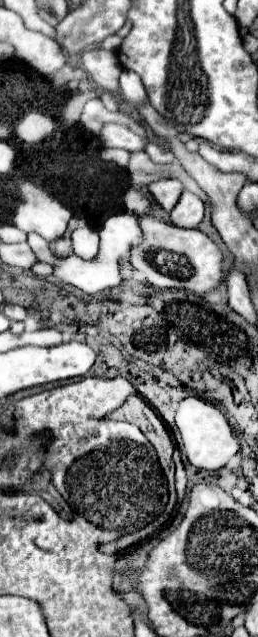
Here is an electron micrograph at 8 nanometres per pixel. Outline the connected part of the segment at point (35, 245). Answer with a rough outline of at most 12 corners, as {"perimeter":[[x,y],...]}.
{"perimeter":[[117,213],[100,227],[95,259],[57,259],[35,233],[29,245],[53,277],[85,293],[121,283],[119,257],[143,243],[139,217]]}

